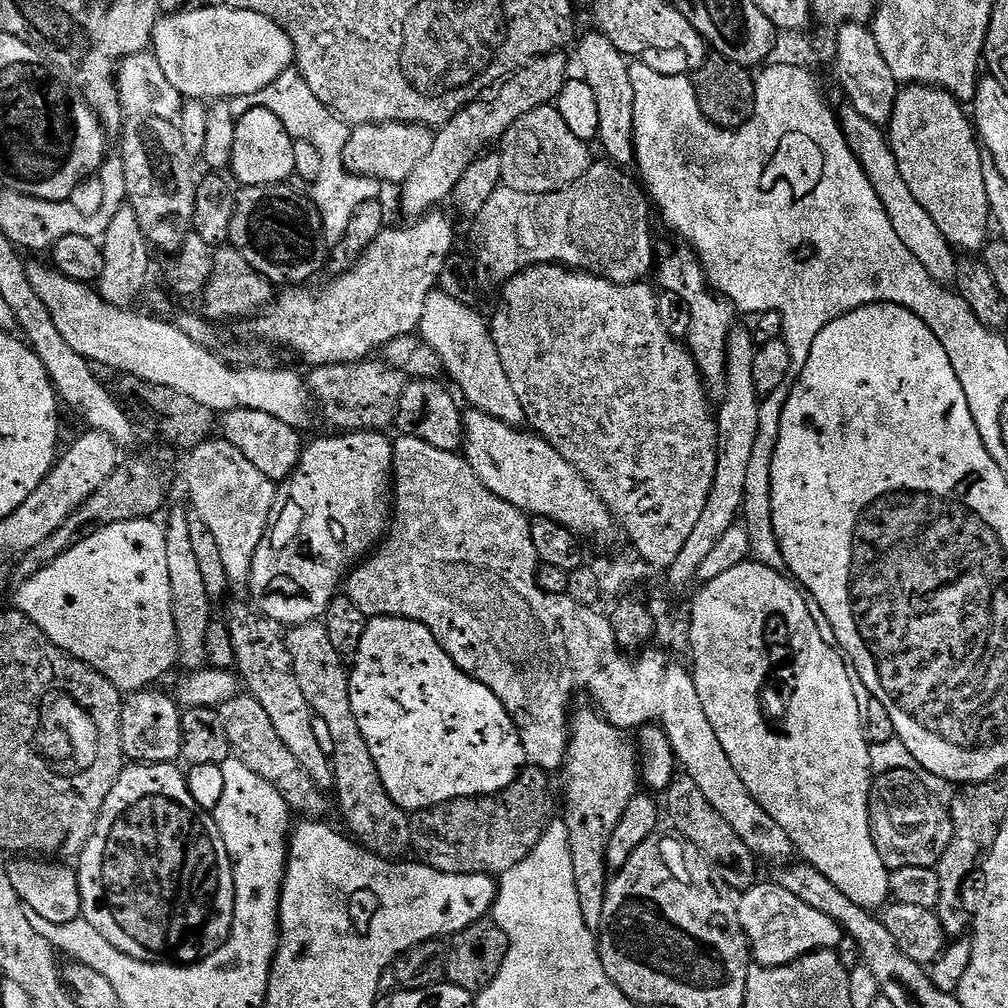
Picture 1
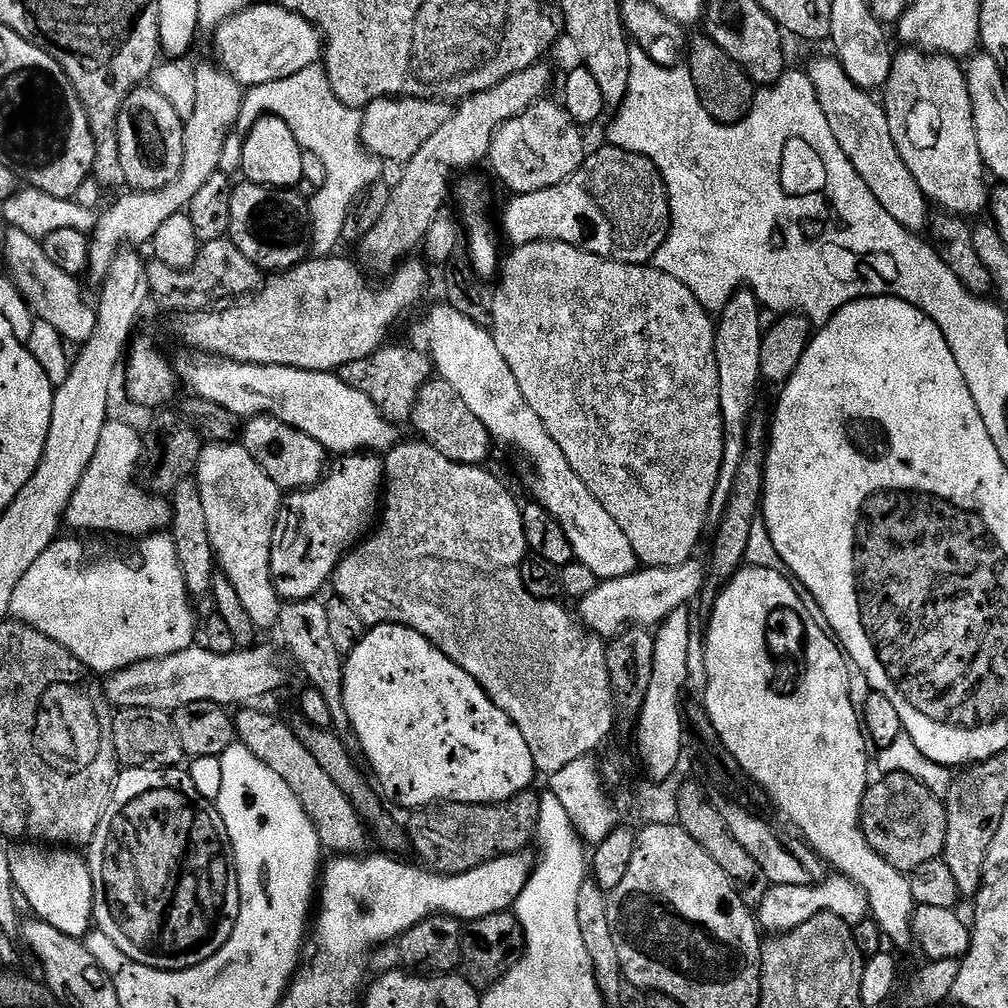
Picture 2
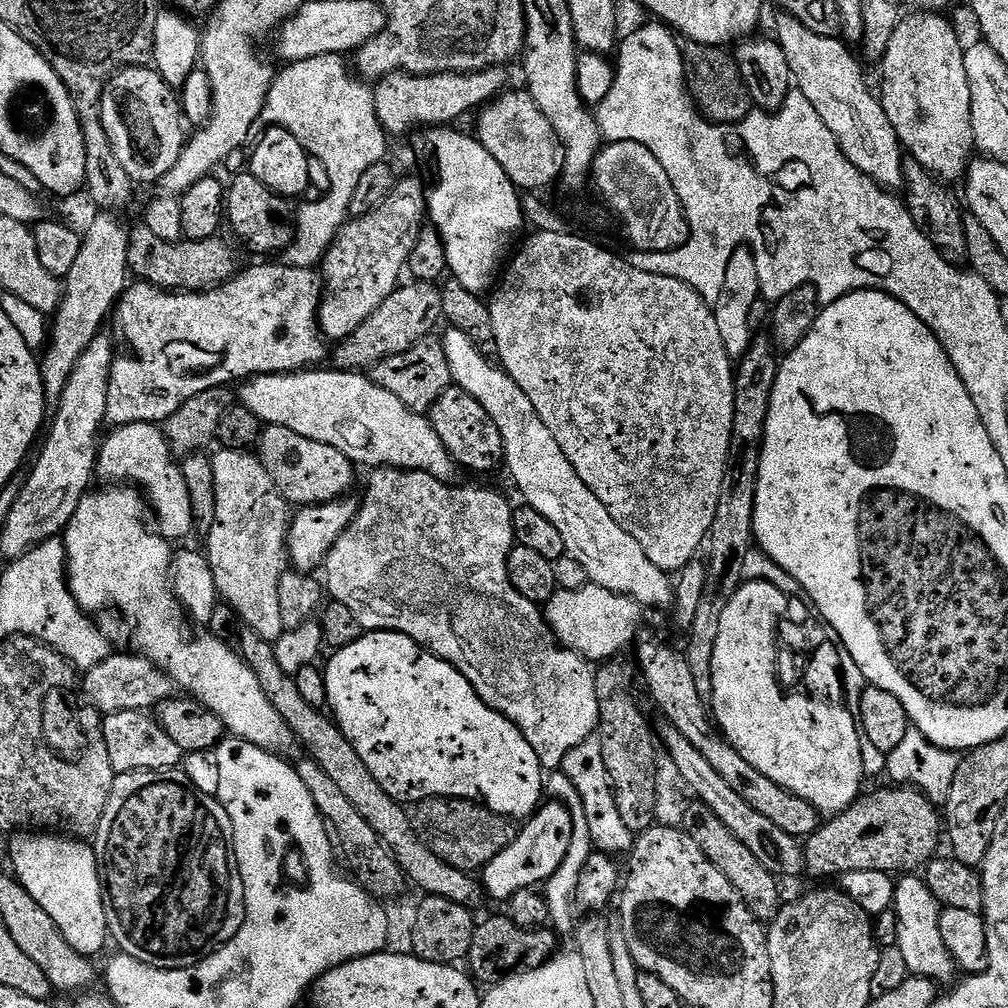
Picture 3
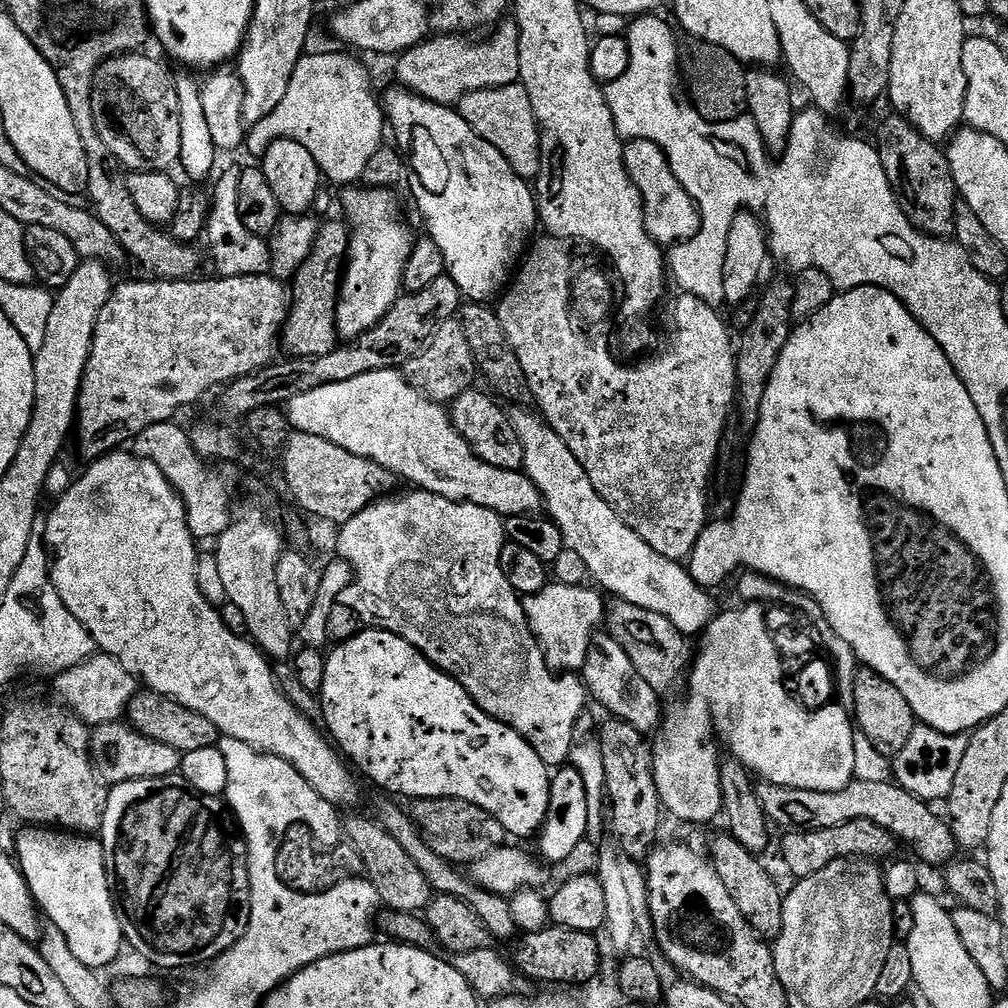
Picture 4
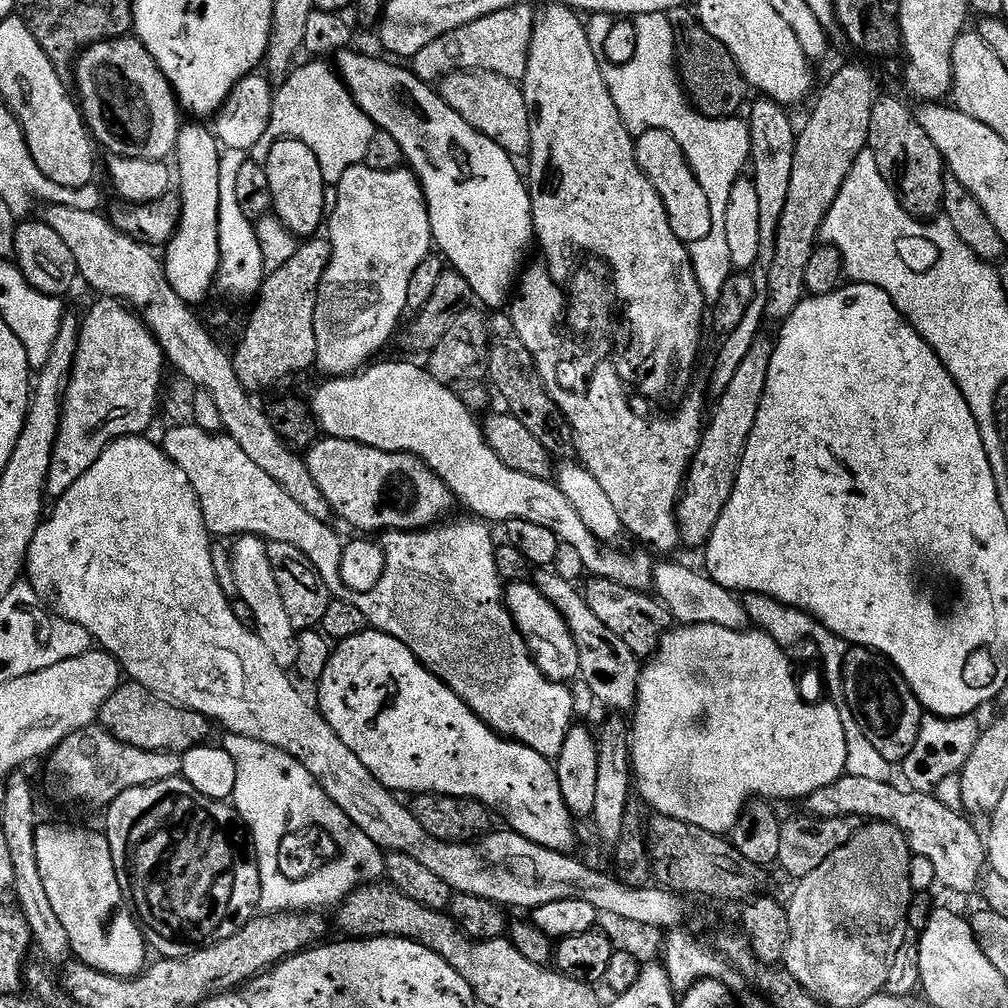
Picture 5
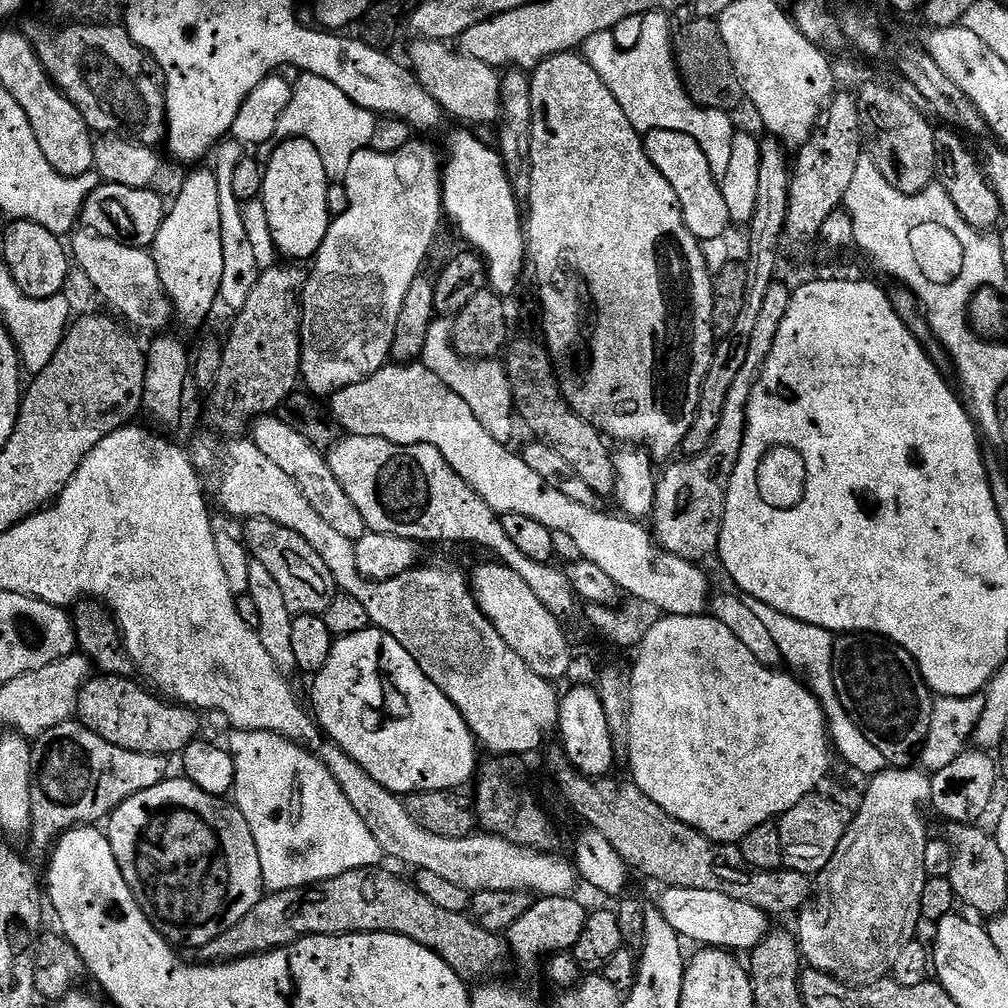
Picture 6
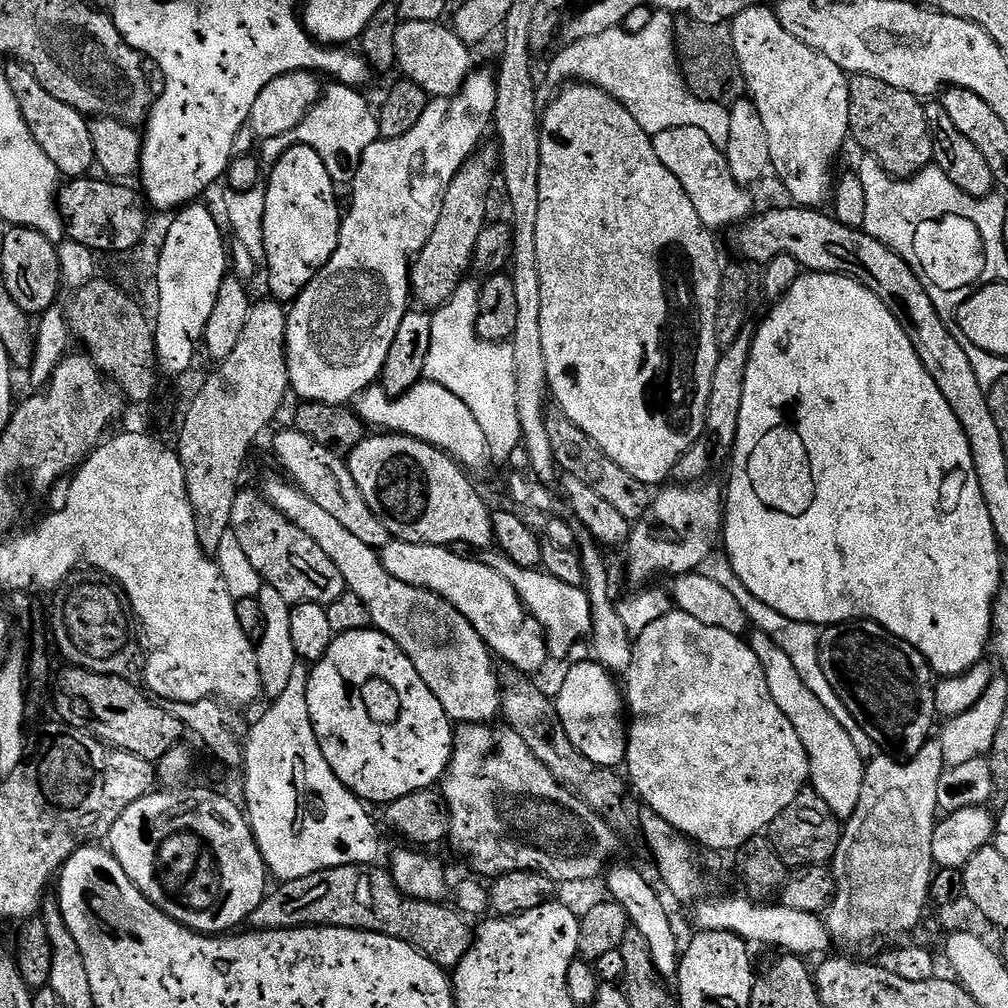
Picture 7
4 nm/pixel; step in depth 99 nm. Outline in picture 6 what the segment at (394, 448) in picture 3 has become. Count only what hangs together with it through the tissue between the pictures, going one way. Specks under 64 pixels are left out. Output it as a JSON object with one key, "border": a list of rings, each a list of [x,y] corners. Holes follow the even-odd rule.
{"border":[[[413,362],[405,366],[385,366],[380,368],[370,378],[366,378],[362,382],[358,382],[354,386],[346,386],[346,390],[338,390],[330,397],[330,407],[332,416],[340,424],[341,429],[345,433],[353,436],[377,436],[384,438],[395,444],[429,444],[438,450],[438,454],[442,454],[442,458],[446,460],[448,465],[454,470],[454,474],[458,474],[458,478],[462,478],[462,482],[466,482],[483,500],[486,506],[490,506],[492,511],[500,516],[509,516],[510,514],[523,514],[525,518],[534,518],[534,522],[542,522],[542,526],[551,528],[553,532],[561,532],[571,538],[578,545],[581,557],[590,562],[594,562],[594,566],[600,569],[609,576],[614,583],[619,586],[621,593],[627,594],[631,599],[641,600],[642,602],[650,602],[656,606],[661,614],[665,616],[702,616],[705,615],[706,609],[710,604],[710,591],[708,592],[708,576],[703,572],[703,567],[697,566],[691,560],[683,560],[674,554],[665,552],[659,544],[656,543],[651,531],[643,523],[635,520],[629,520],[623,515],[615,514],[616,516],[607,516],[606,513],[600,512],[593,508],[579,505],[578,502],[571,501],[566,498],[566,494],[558,494],[558,490],[554,490],[554,486],[546,486],[546,482],[542,482],[542,478],[538,478],[538,474],[534,474],[534,470],[530,470],[530,466],[526,466],[521,455],[511,452],[511,447],[508,444],[500,444],[494,438],[490,438],[490,434],[486,434],[486,430],[482,430],[482,422],[478,422],[478,418],[474,418],[474,410],[470,410],[470,406],[466,406],[466,402],[462,402],[462,398],[458,398],[458,394],[454,394],[454,390],[450,390],[450,386],[446,386],[446,382],[442,382],[442,378],[438,378],[438,374],[434,374],[422,362]]]}

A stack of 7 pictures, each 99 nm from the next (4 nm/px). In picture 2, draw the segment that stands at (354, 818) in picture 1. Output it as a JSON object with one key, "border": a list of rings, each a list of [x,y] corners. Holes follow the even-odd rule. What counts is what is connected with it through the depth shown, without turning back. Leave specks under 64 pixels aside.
{"border":[[[323,599],[293,600],[285,603],[280,609],[280,623],[278,633],[284,639],[290,655],[296,659],[302,675],[308,679],[307,683],[326,698],[326,705],[332,715],[332,728],[337,733],[351,733],[352,723],[346,714],[344,705],[344,662],[345,657],[334,646],[330,639],[330,618],[328,606]]]}

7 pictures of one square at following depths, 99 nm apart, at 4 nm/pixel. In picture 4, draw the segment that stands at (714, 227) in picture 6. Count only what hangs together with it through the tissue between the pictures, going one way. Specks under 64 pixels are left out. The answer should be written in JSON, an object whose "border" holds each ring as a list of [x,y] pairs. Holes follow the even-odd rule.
{"border":[[[630,140],[624,146],[624,168],[628,177],[638,186],[644,203],[644,221],[650,238],[661,246],[684,244],[700,229],[700,212],[696,203],[686,194],[682,182],[674,178],[666,154],[649,140]]]}

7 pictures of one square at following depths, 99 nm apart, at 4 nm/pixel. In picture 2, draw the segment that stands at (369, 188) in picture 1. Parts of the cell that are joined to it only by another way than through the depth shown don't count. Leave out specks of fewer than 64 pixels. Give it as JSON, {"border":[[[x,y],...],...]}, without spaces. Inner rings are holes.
{"border":[[[314,63],[306,70],[298,70],[298,74],[290,74],[290,78],[282,78],[278,82],[266,82],[249,87],[244,92],[244,101],[240,107],[240,117],[236,120],[236,127],[226,138],[226,146],[222,146],[222,158],[220,166],[227,176],[235,177],[240,172],[242,166],[242,146],[244,136],[263,116],[277,116],[290,126],[294,133],[294,138],[298,138],[301,148],[305,152],[315,154],[317,158],[326,166],[326,182],[322,182],[320,188],[315,189],[308,200],[308,217],[312,219],[312,250],[311,255],[316,258],[327,258],[337,251],[342,244],[342,226],[346,222],[346,210],[350,210],[350,202],[366,190],[366,186],[381,183],[380,176],[386,168],[385,161],[372,155],[364,143],[360,140],[362,134],[361,113],[355,108],[346,106],[334,94],[328,75],[324,72],[319,63]]]}

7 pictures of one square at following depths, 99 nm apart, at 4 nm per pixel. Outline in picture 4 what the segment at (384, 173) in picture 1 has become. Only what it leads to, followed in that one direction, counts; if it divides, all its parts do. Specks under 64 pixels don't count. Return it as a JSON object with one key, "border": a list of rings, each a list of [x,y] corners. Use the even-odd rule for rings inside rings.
{"border":[[[508,18],[496,25],[489,40],[480,40],[475,44],[475,39],[464,34],[438,34],[433,38],[425,39],[423,44],[415,44],[406,52],[399,53],[396,64],[396,76],[401,85],[415,96],[449,106],[459,105],[460,99],[470,92],[490,90],[517,83],[520,79],[520,63],[518,62],[518,42],[520,31],[515,19]]]}

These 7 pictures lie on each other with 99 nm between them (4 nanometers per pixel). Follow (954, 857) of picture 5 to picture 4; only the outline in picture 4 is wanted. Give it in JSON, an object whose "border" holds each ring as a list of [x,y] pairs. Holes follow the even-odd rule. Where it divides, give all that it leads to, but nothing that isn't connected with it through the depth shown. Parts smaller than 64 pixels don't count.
{"border":[[[853,778],[842,790],[798,790],[794,786],[778,786],[767,782],[755,785],[756,794],[762,804],[762,810],[768,815],[769,821],[785,833],[789,832],[813,832],[814,830],[830,830],[834,826],[842,826],[846,822],[865,820],[882,826],[891,836],[903,845],[912,844],[912,848],[928,864],[940,864],[944,866],[957,855],[958,845],[952,833],[951,823],[943,815],[932,812],[933,805],[926,800],[920,800],[914,794],[910,794],[895,782],[864,782]]]}

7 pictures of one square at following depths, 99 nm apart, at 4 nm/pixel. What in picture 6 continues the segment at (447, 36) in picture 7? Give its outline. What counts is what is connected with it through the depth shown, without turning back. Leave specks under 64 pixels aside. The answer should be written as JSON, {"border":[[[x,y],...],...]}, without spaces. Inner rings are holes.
{"border":[[[443,40],[411,41],[408,48],[408,60],[416,80],[434,102],[438,102],[449,117],[465,120],[468,124],[492,124],[501,119],[500,81],[501,73],[495,68],[486,66],[486,62],[478,62],[465,56],[451,43]]]}

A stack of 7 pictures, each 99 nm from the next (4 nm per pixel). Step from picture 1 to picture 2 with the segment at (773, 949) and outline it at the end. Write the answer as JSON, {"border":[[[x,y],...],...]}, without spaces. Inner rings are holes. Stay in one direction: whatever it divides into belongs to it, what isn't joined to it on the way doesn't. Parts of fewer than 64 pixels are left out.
{"border":[[[839,874],[830,876],[806,886],[771,885],[768,893],[758,905],[758,923],[761,929],[765,933],[772,932],[768,934],[792,932],[804,922],[810,922],[815,916],[821,916],[823,912],[828,912],[831,916],[836,916],[853,926],[869,919],[868,899],[864,891],[853,880],[848,880],[845,876]]]}

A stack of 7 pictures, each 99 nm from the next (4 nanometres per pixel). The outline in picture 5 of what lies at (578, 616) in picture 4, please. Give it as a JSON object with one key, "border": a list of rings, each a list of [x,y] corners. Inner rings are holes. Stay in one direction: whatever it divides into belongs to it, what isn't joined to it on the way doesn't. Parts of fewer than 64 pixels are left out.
{"border":[[[512,582],[507,585],[504,593],[504,603],[516,624],[516,629],[522,634],[522,638],[528,647],[528,653],[532,656],[533,662],[538,666],[545,678],[556,684],[571,683],[579,677],[580,667],[578,666],[578,646],[574,646],[574,638],[555,606],[548,601],[536,588],[535,583]]]}

